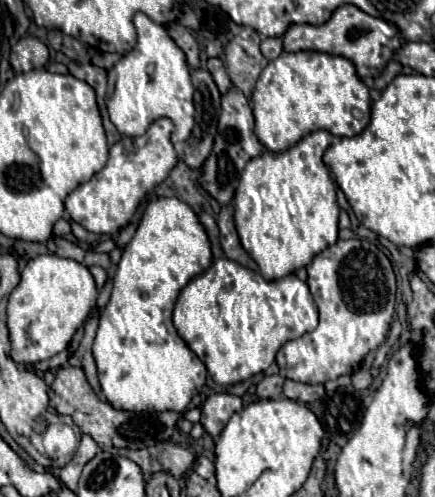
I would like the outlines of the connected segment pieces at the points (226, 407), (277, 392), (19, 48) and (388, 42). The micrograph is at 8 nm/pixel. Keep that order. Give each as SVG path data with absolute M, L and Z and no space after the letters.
M213 394L211 398L207 398L207 402L203 404L201 410L201 424L203 428L217 438L221 434L221 430L225 428L225 424L229 422L229 418L241 410L241 398L239 396L231 396L231 394Z
M265 376L257 384L259 398L281 398L283 396L283 376Z
M27 36L11 49L11 66L15 72L29 72L47 64L47 46L38 38Z
M351 4L337 8L333 12L333 16L321 26L291 24L287 28L287 32L283 34L283 50L285 52L315 50L315 52L325 52L325 54L333 54L333 56L335 54L345 56L355 64L357 74L361 78L375 78L385 68L385 64L393 58L393 50L399 46L401 46L401 38L393 24L373 18Z

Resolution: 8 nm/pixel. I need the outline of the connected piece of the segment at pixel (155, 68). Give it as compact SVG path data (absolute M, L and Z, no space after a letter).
M135 14L137 46L125 54L109 70L109 90L107 90L107 110L115 128L125 136L141 136L157 118L171 118L175 124L173 142L183 142L189 138L193 128L193 84L189 78L189 64L183 50L171 40L161 24L155 24L145 14Z

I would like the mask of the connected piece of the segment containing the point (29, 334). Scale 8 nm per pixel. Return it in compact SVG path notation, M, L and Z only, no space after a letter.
M43 254L27 262L21 270L21 282L9 296L7 326L17 364L35 364L63 352L75 330L87 320L97 302L95 280L87 266L71 258Z

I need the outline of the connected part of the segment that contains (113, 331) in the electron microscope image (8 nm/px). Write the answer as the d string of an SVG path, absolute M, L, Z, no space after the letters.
M159 198L149 202L133 240L125 246L125 252L121 256L117 274L113 278L113 292L99 318L99 328L93 342L93 358L99 372L99 384L103 396L113 408L129 412L183 412L191 398L203 388L207 370L197 354L189 350L189 346L179 338L171 322L171 314L175 300L185 284L197 274L205 272L211 262L211 246L205 228L185 202L179 198Z

